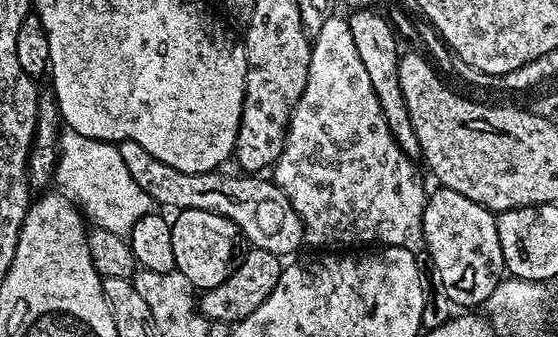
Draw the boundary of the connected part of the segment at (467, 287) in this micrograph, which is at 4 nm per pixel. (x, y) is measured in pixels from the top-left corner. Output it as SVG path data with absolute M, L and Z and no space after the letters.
M437 187L436 193L429 195L424 202L424 213L420 219L420 228L424 232L424 240L428 243L427 259L438 270L438 278L442 278L442 286L446 286L446 294L450 294L453 305L464 310L472 310L475 304L483 305L494 294L505 275L502 246L498 242L498 226L496 216L483 208L478 202L470 202L466 194L458 194L458 190Z

